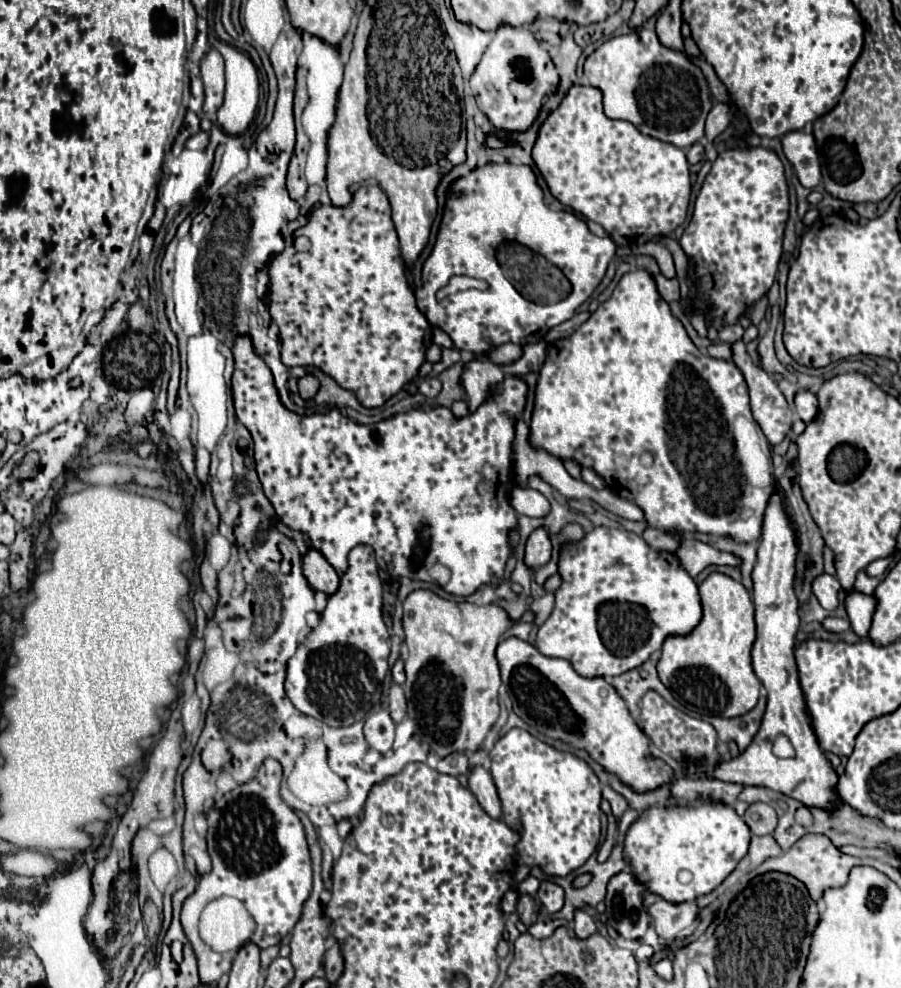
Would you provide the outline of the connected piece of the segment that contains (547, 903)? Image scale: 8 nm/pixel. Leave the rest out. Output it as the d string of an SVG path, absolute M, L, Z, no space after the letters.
M541 882L539 886L539 892L537 892L537 898L541 900L543 908L549 912L549 914L555 914L563 908L563 890L553 884L553 882Z

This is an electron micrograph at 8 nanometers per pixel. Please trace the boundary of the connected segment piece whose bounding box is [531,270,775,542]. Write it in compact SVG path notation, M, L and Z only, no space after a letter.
M633 270L633 272L623 274L623 278L619 280L613 296L607 302L599 304L599 308L589 316L587 322L583 322L569 338L557 340L549 346L547 360L539 370L539 382L537 382L535 394L537 396L535 396L535 410L533 410L533 420L531 420L531 444L535 448L547 450L549 454L553 454L557 458L575 460L583 468L587 466L587 468L595 470L605 480L605 484L611 492L615 492L615 494L619 494L627 500L633 500L637 506L643 508L645 520L651 528L719 534L719 536L731 536L737 542L755 542L761 536L763 512L765 512L765 506L767 506L769 496L775 490L775 486L773 484L761 486L761 488L751 486L743 478L739 460L735 456L733 422L735 422L737 416L751 418L745 378L733 362L717 360L717 358L711 358L711 356L705 356L705 354L699 352L699 348L687 336L683 324L671 314L669 304L657 292L657 284L647 270Z

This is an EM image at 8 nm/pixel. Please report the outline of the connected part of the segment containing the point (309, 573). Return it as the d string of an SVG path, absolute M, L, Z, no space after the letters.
M313 548L303 558L303 574L305 574L309 586L317 592L331 596L339 590L339 574L333 570L333 566L329 566L329 562L323 558L323 554Z

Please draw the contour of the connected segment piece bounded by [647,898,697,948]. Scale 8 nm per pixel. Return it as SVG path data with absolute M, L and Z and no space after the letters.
M659 898L653 906L649 906L647 914L651 918L651 924L653 924L657 936L661 940L665 940L663 948L669 948L669 944L677 938L677 934L683 928L693 924L693 920L697 916L697 906L695 906L695 902L673 904L673 902Z

